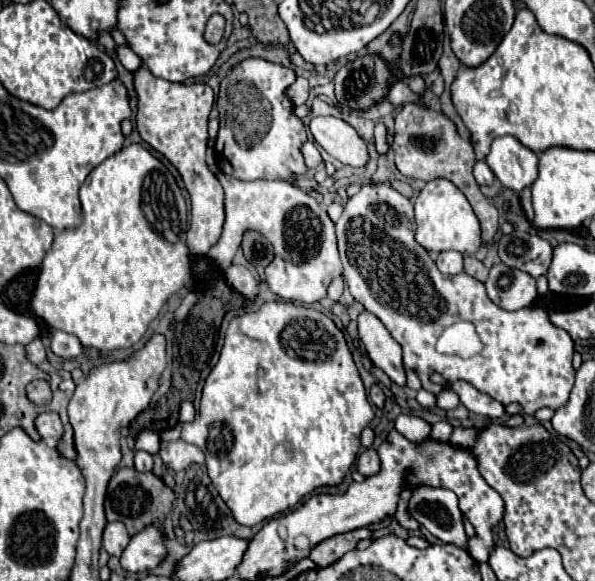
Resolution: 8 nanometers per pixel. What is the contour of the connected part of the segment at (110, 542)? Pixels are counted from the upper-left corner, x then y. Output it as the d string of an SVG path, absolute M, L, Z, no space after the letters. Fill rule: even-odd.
M110 522L104 530L104 538L102 538L102 548L110 554L110 556L116 556L120 558L120 554L124 552L124 548L128 546L128 532L124 528L124 524L120 522Z

